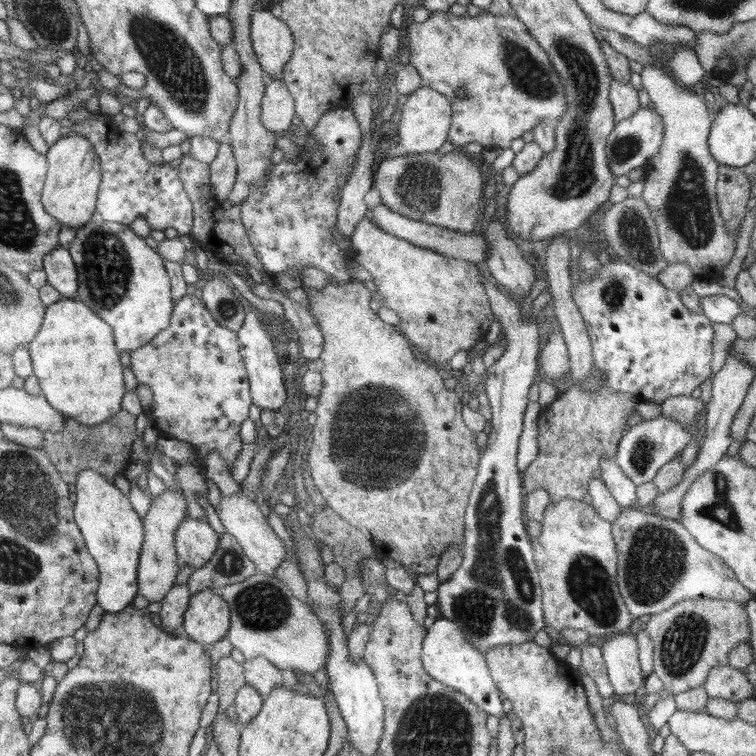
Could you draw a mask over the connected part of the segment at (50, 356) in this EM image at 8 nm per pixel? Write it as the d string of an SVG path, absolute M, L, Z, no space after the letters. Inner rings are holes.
M59 247L51 250L43 258L43 269L47 274L47 283L51 284L61 294L62 298L45 307L41 329L36 338L28 344L33 374L38 377L39 385L42 386L42 394L52 408L83 425L102 424L121 409L121 402L126 392L122 376L122 362L120 361L119 350L115 347L112 327L91 308L76 299L78 275L76 265L68 249Z

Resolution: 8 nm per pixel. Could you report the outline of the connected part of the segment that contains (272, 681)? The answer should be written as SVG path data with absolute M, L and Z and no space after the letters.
M264 656L246 659L243 664L245 682L255 688L263 699L268 698L273 688L282 686L282 669L274 666Z

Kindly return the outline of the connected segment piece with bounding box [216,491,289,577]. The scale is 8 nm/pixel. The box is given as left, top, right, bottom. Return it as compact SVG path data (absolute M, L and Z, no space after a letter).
M241 491L230 497L220 494L220 503L216 512L224 528L239 542L247 557L254 562L257 571L274 577L276 569L282 565L289 554L284 541L274 533L257 504L250 501Z

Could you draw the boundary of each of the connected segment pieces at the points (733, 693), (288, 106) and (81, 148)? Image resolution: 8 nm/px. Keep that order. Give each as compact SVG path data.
M730 665L711 668L703 687L708 696L735 703L754 692L754 685L749 683L744 671Z
M281 79L268 80L261 101L261 123L272 133L288 132L295 114L292 94Z
M44 116L38 124L43 140L48 144L47 175L41 191L44 210L62 226L78 229L96 218L97 192L101 183L100 161L92 143L76 133L62 132L59 120Z

